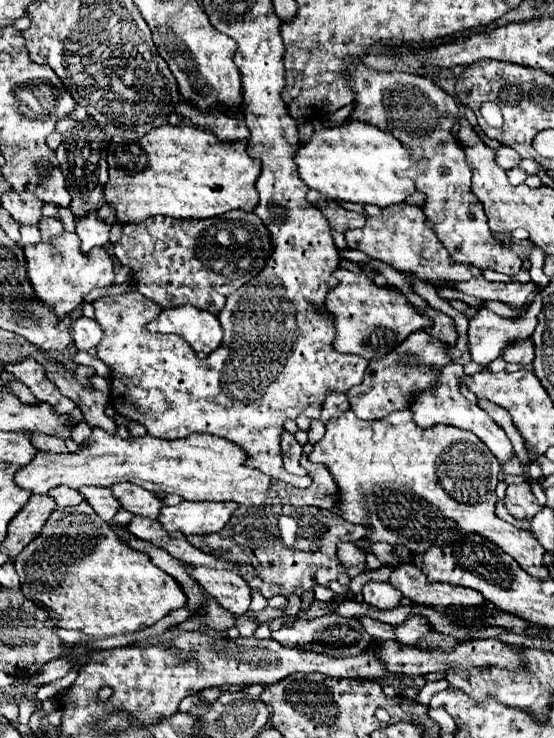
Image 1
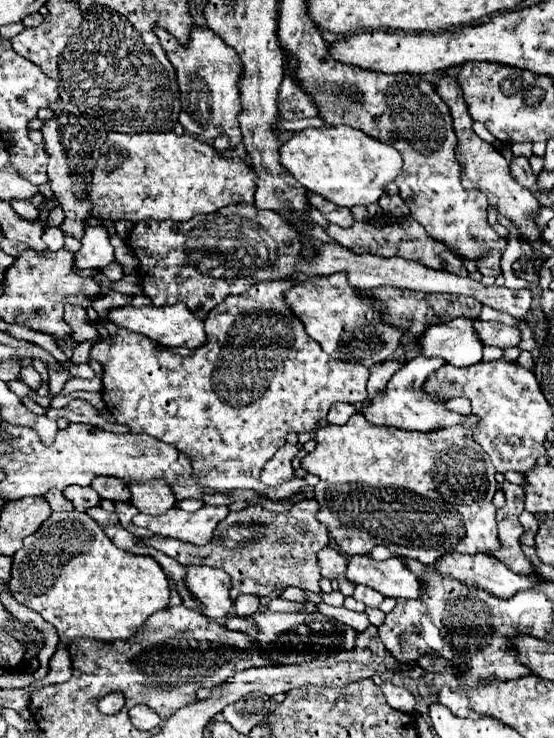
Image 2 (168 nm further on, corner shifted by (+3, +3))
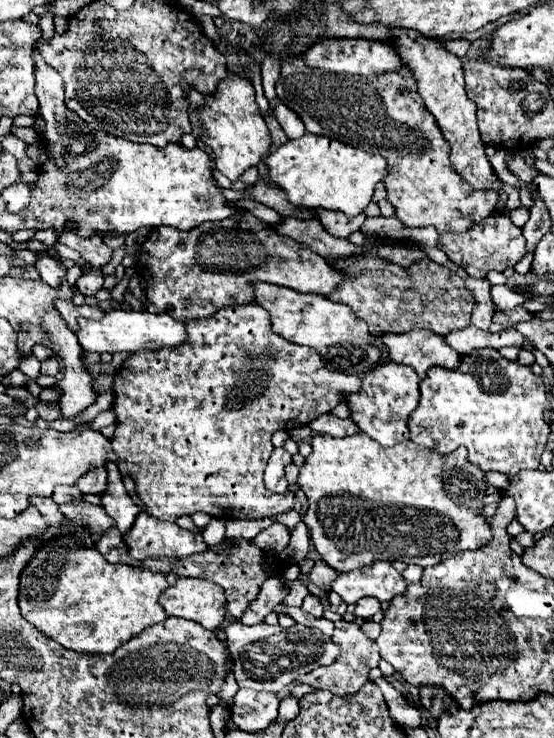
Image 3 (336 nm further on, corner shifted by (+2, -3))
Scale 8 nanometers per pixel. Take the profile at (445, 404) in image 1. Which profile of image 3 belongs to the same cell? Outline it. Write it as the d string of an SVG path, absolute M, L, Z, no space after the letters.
M395 363L377 365L361 379L361 389L357 393L345 395L345 403L349 405L351 419L365 435L369 435L371 439L385 447L397 445L409 439L407 419L419 403L419 377L413 371L413 367Z

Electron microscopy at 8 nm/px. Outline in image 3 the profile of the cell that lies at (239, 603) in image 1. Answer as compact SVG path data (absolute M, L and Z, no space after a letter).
M177 579L177 583L173 587L167 587L161 593L159 603L167 615L195 621L209 631L215 631L225 619L225 595L223 595L221 587L217 587L215 583L209 583L205 579Z

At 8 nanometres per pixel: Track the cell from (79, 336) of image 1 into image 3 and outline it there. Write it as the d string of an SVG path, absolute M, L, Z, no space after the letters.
M63 299L55 301L55 309L59 311L59 315L65 319L69 327L77 327L77 317L99 319L103 315L101 309L95 305L73 305L71 301L63 301Z

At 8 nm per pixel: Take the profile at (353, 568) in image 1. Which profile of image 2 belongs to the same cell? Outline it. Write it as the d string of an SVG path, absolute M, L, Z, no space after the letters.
M326 545L320 553L318 553L318 565L322 569L322 577L328 577L328 579L336 579L340 573L344 573L346 569L346 555L342 555L336 547L332 545Z

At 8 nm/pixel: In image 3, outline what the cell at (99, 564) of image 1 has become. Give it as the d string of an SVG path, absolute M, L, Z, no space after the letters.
M79 533L63 535L63 539L41 547L21 575L19 607L33 627L65 649L113 653L125 641L167 617L157 599L169 585L161 573L107 563L93 543L91 535Z

